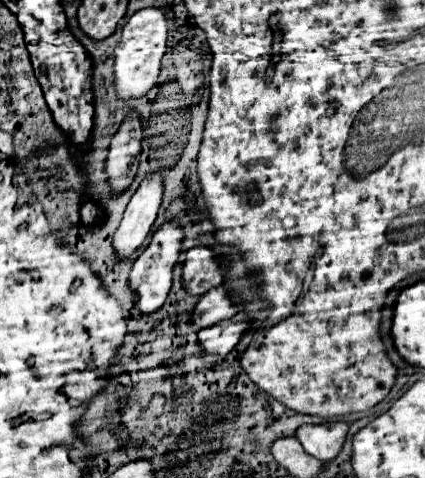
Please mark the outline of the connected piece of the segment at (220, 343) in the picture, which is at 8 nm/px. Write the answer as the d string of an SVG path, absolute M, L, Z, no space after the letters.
M220 321L212 327L198 331L198 345L206 355L228 355L240 341L240 335L248 329L246 321Z

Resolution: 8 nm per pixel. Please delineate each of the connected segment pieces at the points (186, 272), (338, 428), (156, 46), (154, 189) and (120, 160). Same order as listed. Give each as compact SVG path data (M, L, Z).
M196 245L186 251L186 261L182 263L182 287L190 295L204 295L212 287L222 283L222 273L218 271L218 261L214 253L204 245Z
M322 423L322 425L302 425L296 429L296 439L302 443L304 451L320 461L332 461L346 439L348 423Z
M148 7L136 11L130 21L122 27L122 41L114 49L114 87L118 101L132 101L144 97L156 83L160 75L162 57L166 53L168 25L160 9Z
M154 175L144 179L136 189L136 193L132 195L124 211L122 223L118 225L112 239L114 255L118 257L118 261L126 261L128 257L132 257L144 243L156 219L160 203L162 203L162 177Z
M128 115L110 143L106 159L106 175L108 175L108 187L112 189L114 195L128 189L128 185L134 181L140 161L138 155L142 137L144 135L138 115Z

